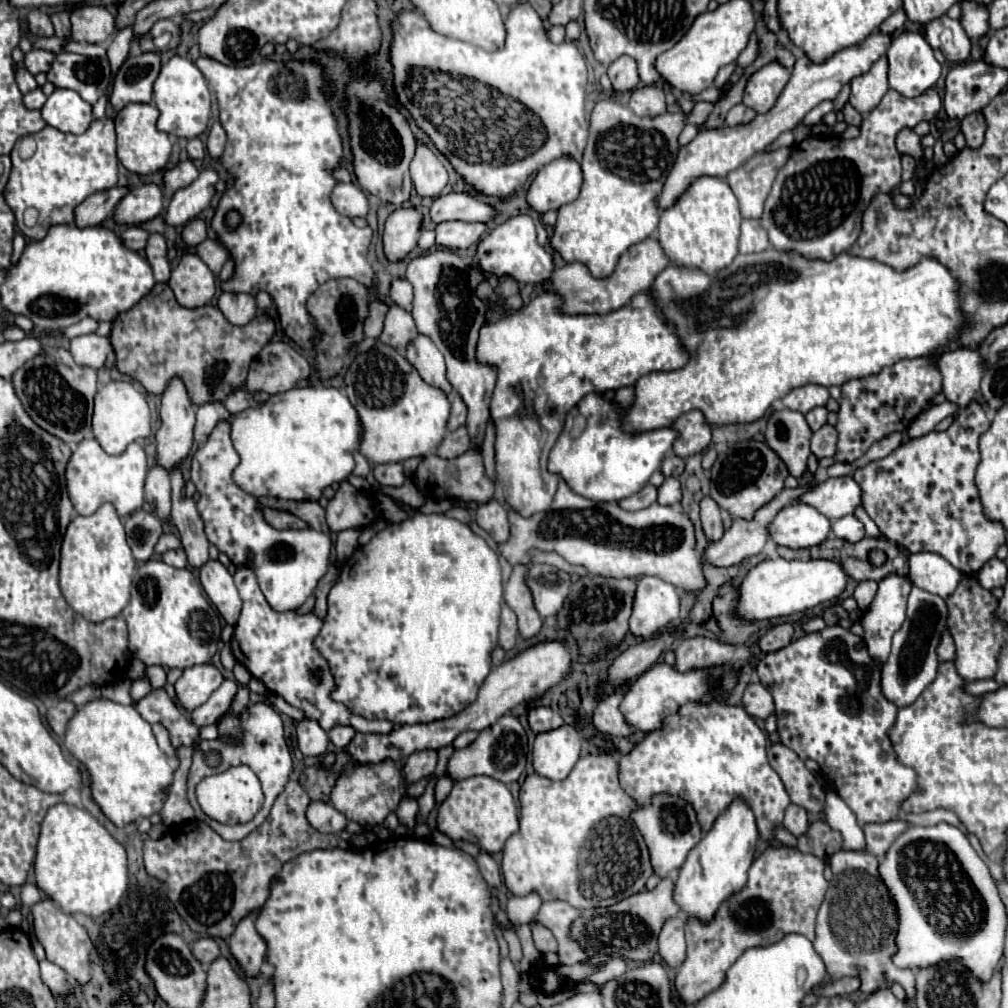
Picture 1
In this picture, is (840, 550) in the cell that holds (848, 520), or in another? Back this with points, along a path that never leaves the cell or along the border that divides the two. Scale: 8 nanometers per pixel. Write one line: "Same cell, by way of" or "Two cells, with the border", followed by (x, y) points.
Two cells, with the border (831, 535), (847, 541), (847, 543), (854, 544), (866, 536)

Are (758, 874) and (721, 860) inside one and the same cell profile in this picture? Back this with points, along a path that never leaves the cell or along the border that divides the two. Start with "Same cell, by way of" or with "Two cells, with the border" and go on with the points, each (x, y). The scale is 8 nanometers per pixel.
Two cells, with the border (716, 917), (721, 905), (729, 897), (732, 897), (735, 893), (740, 893), (741, 889), (745, 888), (745, 885), (748, 883), (749, 869), (758, 853)

